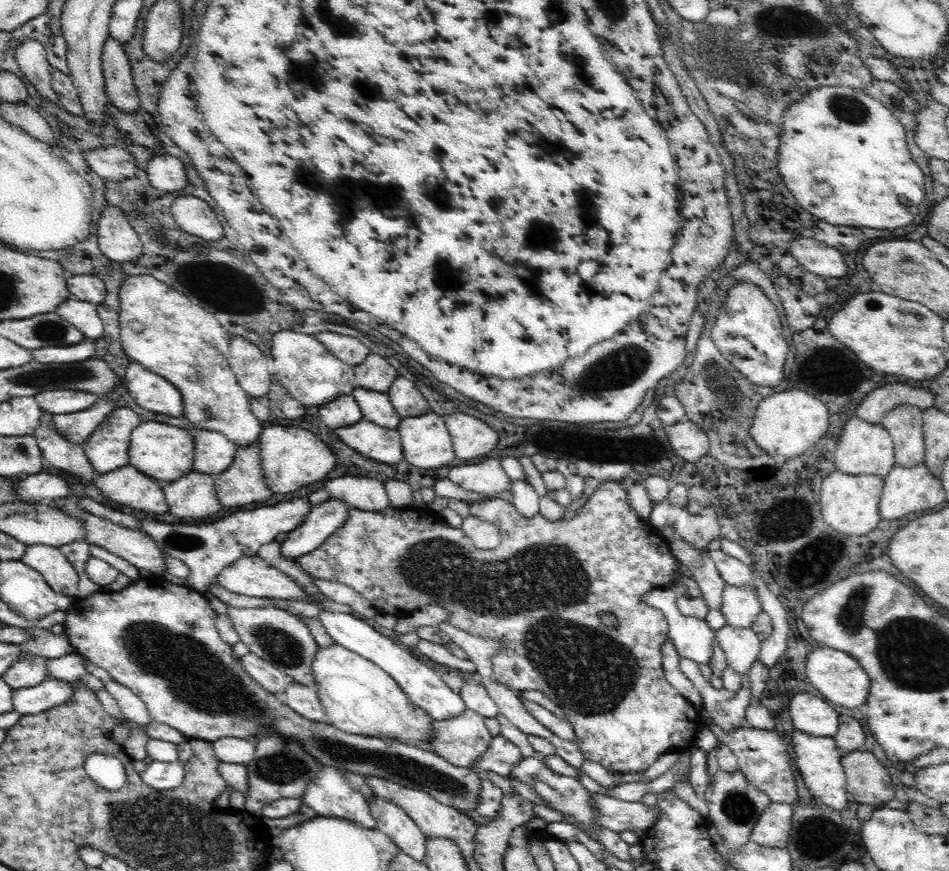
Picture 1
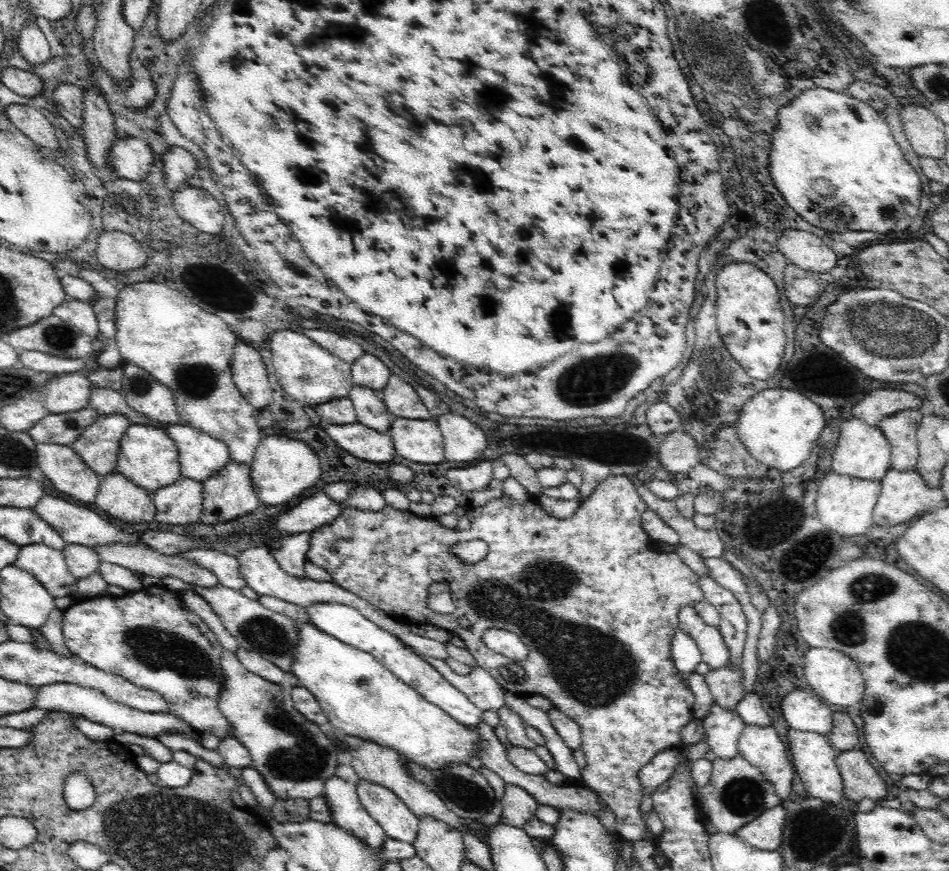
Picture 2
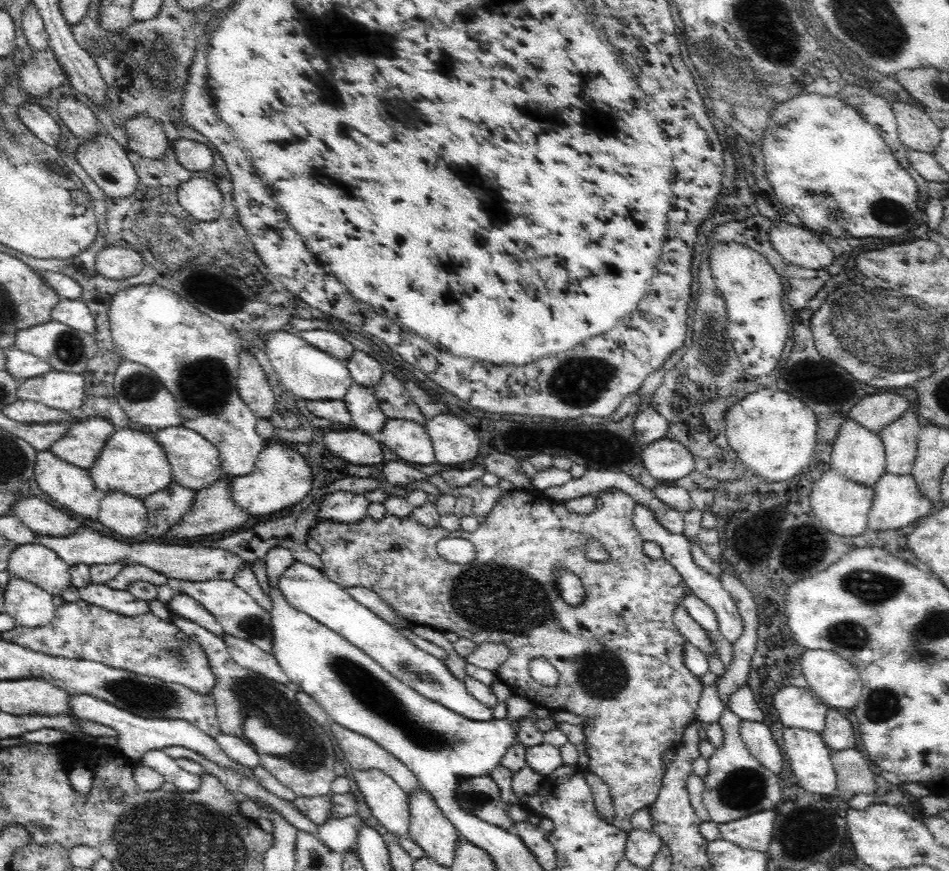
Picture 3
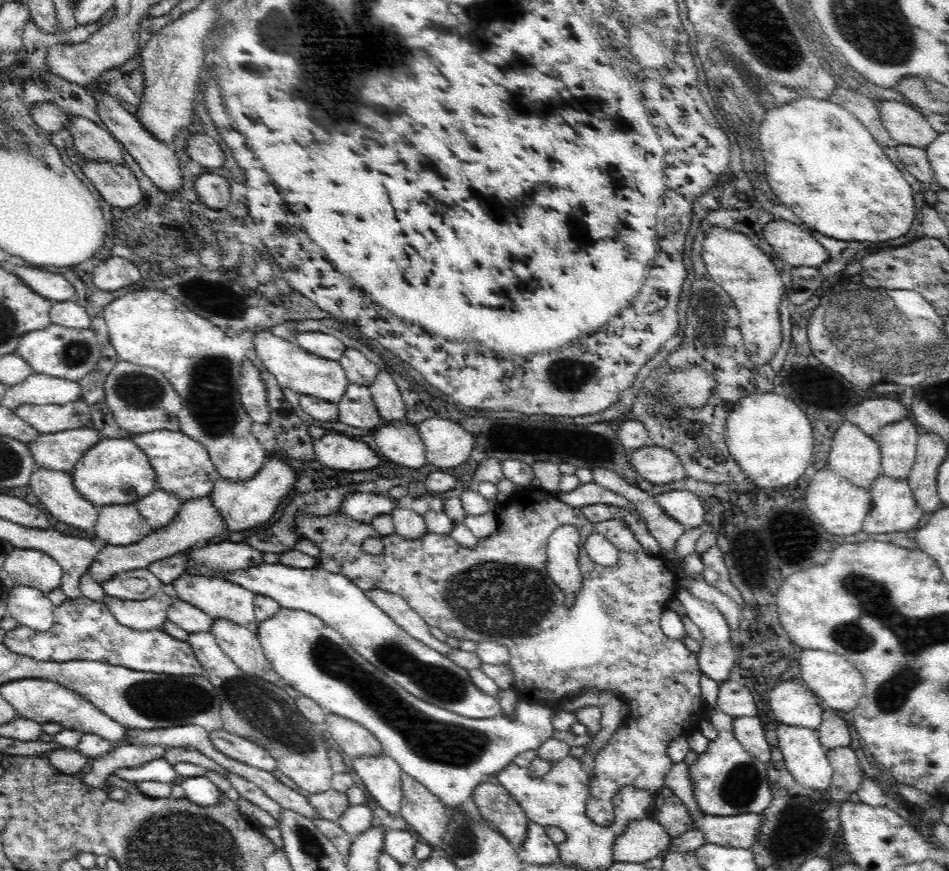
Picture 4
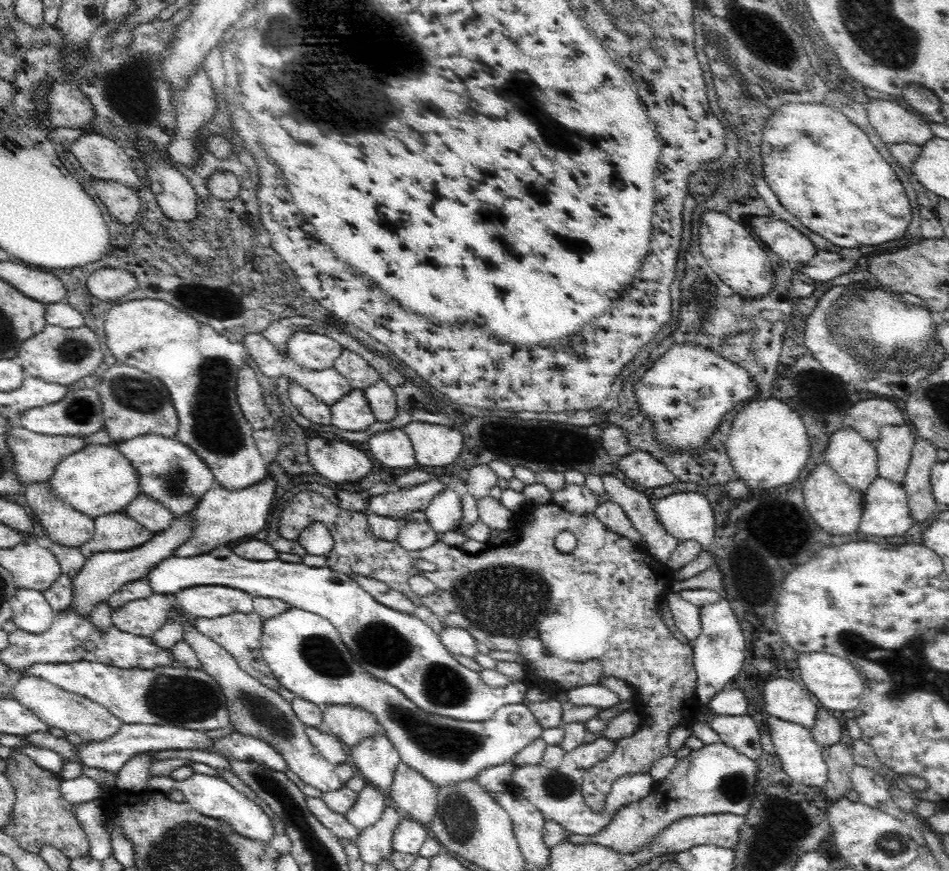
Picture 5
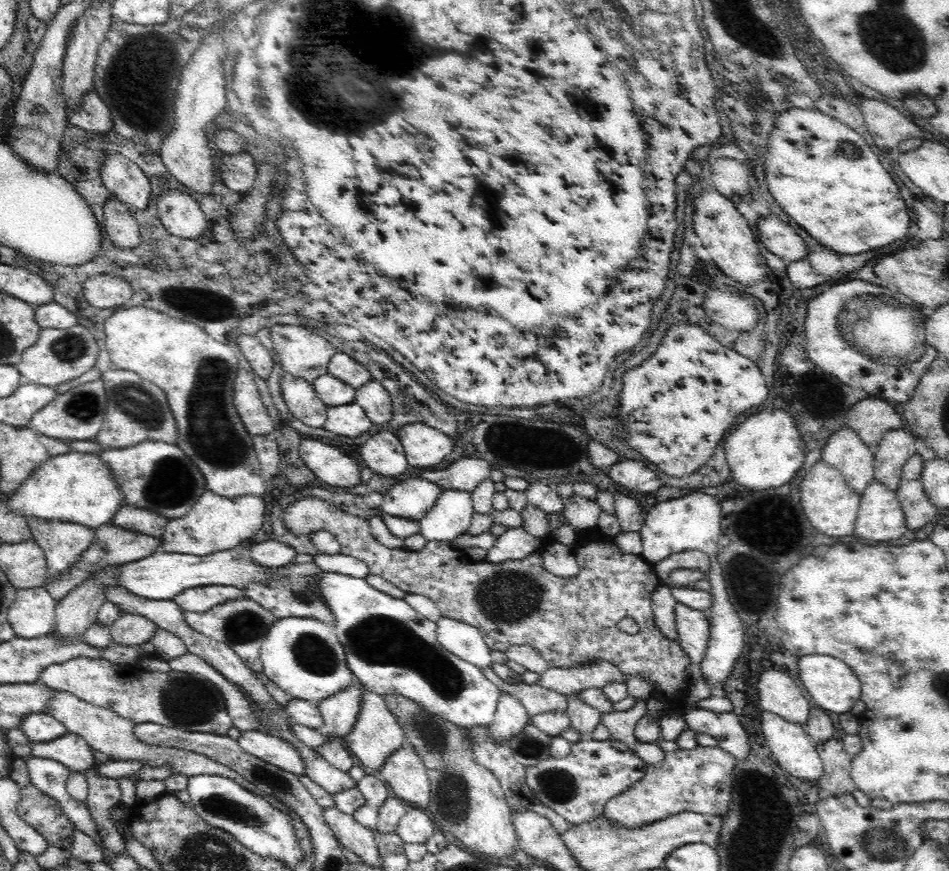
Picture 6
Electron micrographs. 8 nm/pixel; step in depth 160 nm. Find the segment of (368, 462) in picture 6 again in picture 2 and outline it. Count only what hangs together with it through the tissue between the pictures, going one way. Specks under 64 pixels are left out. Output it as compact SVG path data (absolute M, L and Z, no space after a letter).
M394 417L389 433L396 455L416 464L445 462L444 435L435 418L412 419Z

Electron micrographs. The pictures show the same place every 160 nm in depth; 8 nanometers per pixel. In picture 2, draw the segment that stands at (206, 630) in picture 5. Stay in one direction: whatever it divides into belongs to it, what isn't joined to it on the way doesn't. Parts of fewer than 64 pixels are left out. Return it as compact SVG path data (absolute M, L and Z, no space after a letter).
M240 647L236 650L235 655L242 663L242 666L252 674L261 676L274 684L282 685L289 691L295 685L299 685L299 682L296 682L296 677L292 672L288 674L286 671L280 669L279 666L272 664L268 659L262 658L258 653Z

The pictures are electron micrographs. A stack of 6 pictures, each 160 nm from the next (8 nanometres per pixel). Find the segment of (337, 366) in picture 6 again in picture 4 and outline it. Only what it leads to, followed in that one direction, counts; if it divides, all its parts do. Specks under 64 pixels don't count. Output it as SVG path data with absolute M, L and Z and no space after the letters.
M347 348L339 363L346 371L349 382L360 386L369 387L380 371L375 362L355 348Z

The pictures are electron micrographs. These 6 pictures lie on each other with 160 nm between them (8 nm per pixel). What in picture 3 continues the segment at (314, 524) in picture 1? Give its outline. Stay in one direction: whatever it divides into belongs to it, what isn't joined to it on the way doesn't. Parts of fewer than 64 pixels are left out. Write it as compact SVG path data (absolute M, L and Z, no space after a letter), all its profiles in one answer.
M294 560L292 565L284 570L284 574L281 574L277 583L276 586L280 588L290 606L340 634L372 657L394 678L399 678L416 692L470 720L488 722L492 719L493 710L470 695L464 683L456 679L439 658L420 650L414 643L406 640L402 633L394 631L391 624L361 606L340 586L330 582L323 571Z

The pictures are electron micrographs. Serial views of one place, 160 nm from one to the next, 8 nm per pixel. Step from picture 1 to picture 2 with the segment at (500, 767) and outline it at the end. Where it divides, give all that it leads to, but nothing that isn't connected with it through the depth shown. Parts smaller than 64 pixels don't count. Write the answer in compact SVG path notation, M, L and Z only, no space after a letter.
M498 725L494 732L496 738L502 743L502 747L504 747L504 755L508 757L508 761L520 772L542 775L546 770L549 770L548 766L536 755L534 749L511 744L502 725Z

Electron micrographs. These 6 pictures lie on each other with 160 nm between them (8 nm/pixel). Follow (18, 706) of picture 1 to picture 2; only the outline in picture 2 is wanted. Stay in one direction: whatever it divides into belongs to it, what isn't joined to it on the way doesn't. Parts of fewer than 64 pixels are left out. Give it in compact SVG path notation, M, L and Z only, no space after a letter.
M54 682L54 684L44 684L34 687L34 702L32 707L45 711L60 711L68 714L79 714L86 720L97 722L108 726L118 732L131 733L146 737L158 737L164 732L182 731L186 735L200 742L201 736L189 728L186 723L178 721L178 719L168 715L168 713L145 713L134 710L126 705L110 700L104 693L94 688L80 686L78 684L70 684L69 682Z

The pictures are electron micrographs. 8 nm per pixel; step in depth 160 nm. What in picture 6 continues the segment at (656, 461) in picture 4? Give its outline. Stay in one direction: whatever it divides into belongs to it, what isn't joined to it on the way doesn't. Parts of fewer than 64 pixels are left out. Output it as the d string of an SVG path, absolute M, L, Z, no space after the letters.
M627 459L614 464L610 470L610 479L629 494L633 491L642 494L654 493L664 486L664 477L656 475L642 461Z

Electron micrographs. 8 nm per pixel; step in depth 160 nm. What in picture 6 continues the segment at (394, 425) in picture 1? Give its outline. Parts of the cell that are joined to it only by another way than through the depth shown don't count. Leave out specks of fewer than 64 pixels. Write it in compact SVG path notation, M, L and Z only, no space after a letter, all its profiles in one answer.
M354 400L346 405L327 407L327 421L323 424L323 430L354 438L368 432L372 425L363 406Z

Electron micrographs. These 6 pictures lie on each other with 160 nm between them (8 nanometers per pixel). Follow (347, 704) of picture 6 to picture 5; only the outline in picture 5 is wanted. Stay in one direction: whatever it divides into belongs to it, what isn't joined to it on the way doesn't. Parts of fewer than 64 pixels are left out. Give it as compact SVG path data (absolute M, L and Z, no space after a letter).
M334 705L329 707L324 706L322 707L322 711L324 724L330 727L330 734L340 742L347 744L350 748L349 750L352 750L353 746L356 746L359 742L368 740L368 738L374 738L381 728L376 722L376 719L362 709Z

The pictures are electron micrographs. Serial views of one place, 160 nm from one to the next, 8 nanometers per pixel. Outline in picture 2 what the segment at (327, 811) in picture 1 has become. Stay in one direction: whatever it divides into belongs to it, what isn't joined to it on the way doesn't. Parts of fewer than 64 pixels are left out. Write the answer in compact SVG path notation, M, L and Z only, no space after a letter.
M334 775L324 782L320 795L328 805L330 822L356 835L372 848L382 846L387 834L362 806L356 785Z

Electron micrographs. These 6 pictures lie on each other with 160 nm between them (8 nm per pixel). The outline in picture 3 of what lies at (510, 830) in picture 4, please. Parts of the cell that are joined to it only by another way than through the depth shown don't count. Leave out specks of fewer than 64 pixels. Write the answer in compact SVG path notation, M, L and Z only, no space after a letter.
M490 775L462 778L454 790L454 799L460 809L469 812L490 825L512 830L506 815L506 803L500 800L499 786Z

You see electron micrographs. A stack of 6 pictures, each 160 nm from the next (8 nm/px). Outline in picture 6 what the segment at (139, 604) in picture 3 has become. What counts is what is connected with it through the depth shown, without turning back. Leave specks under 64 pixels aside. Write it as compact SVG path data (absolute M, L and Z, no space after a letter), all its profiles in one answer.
M121 612L120 618L111 626L111 637L118 644L142 644L153 636L157 626L139 614Z

